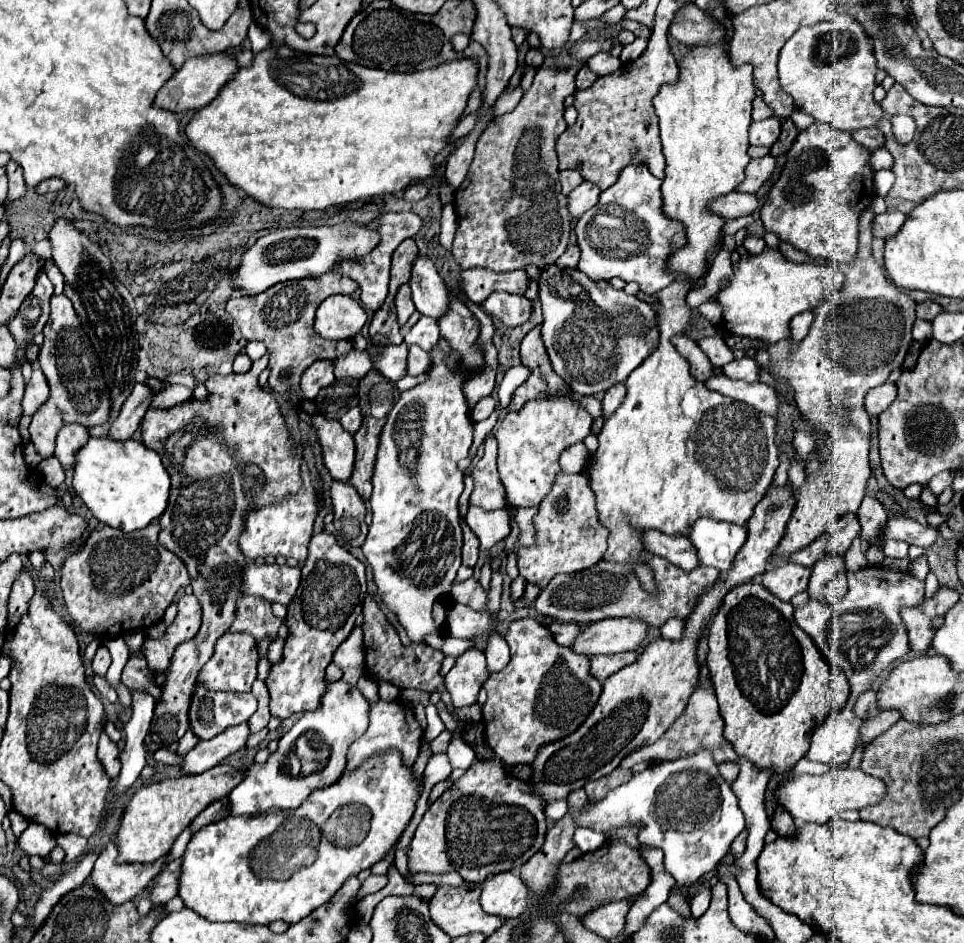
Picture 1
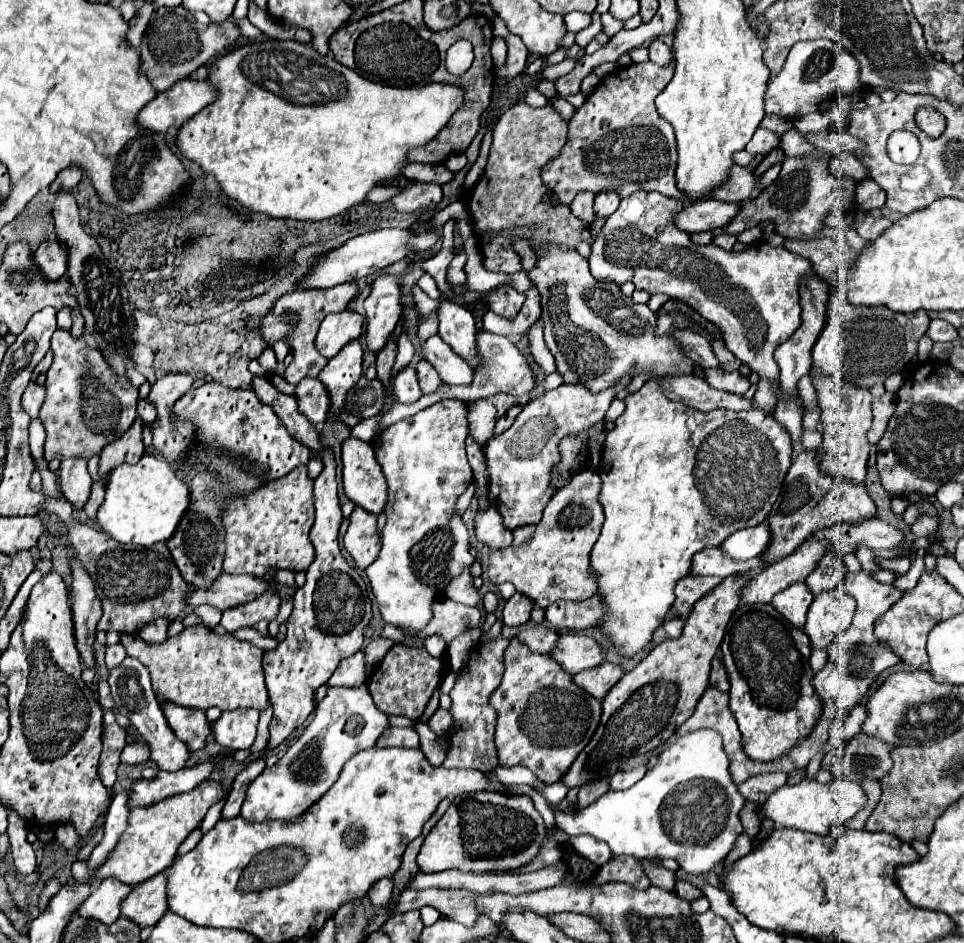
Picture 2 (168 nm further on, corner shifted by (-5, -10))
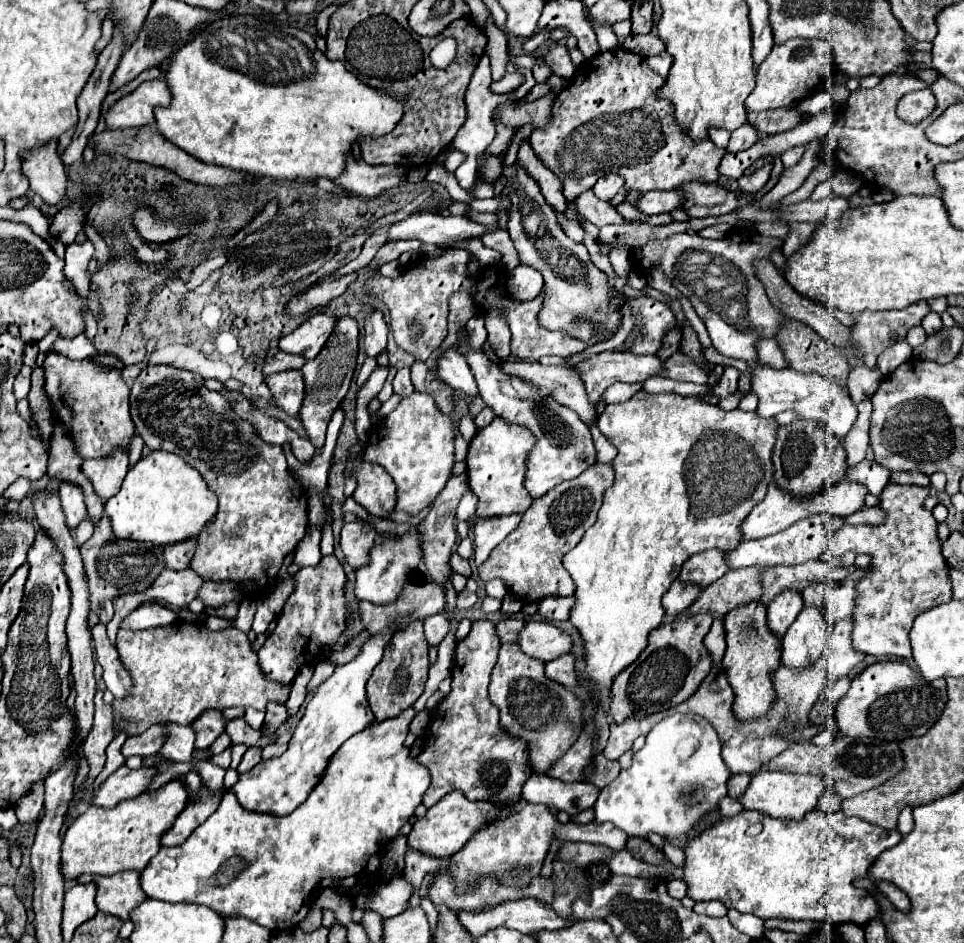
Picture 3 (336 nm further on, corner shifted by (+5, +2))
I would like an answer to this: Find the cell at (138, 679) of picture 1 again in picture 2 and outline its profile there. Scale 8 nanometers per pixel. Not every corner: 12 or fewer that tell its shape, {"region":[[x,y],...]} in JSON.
{"region":[[164,703],[172,731],[200,751],[210,739],[206,711]]}

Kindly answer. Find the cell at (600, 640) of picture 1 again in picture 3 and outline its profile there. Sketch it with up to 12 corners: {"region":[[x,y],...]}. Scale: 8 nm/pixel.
{"region":[[530,621],[520,649],[540,661],[572,651],[572,637],[548,621]]}

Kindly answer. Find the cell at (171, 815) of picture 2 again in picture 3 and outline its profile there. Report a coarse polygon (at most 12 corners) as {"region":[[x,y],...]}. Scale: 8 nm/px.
{"region":[[172,779],[66,831],[62,875],[142,871],[188,803]]}

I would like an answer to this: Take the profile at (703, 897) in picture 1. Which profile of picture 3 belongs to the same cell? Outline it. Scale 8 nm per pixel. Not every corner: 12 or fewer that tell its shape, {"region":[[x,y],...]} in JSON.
{"region":[[670,879],[668,891],[672,897],[682,899],[688,885],[682,879]]}

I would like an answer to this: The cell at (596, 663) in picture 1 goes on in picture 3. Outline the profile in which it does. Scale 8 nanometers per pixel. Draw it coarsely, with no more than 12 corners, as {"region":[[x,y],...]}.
{"region":[[574,653],[546,663],[546,675],[570,691],[580,683]]}

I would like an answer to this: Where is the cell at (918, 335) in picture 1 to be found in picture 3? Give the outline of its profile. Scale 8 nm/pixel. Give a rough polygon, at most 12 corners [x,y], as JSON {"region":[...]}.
{"region":[[918,325],[906,335],[910,347],[926,341],[926,331]]}

